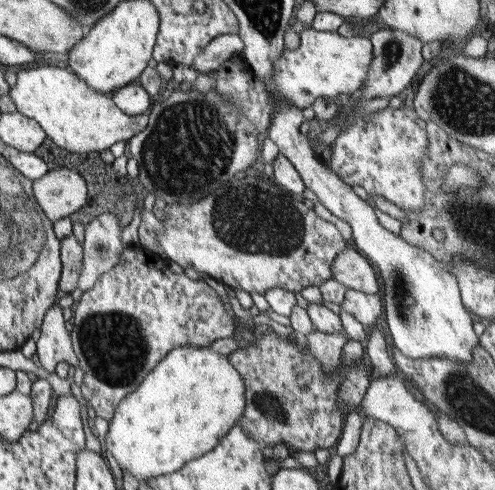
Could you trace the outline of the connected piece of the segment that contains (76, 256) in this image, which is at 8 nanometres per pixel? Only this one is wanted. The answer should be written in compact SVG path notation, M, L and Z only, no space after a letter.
M74 233L61 240L61 263L59 289L71 293L78 288L83 267L83 246Z

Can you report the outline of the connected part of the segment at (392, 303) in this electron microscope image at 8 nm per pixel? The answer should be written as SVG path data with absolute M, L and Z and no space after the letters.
M276 101L273 117L266 135L278 145L279 154L292 162L305 188L312 190L334 216L348 222L352 228L352 246L378 268L382 280L382 299L392 342L402 354L412 360L430 360L434 357L451 358L454 361L470 362L472 349L479 344L474 333L472 318L463 305L457 278L448 266L434 258L433 254L418 246L412 246L378 221L374 209L358 197L352 187L340 180L316 157L308 137L300 133L304 120L302 109L290 101Z

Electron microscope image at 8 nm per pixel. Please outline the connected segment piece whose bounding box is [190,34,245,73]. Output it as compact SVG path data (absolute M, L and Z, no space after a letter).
M220 35L208 43L208 46L193 59L190 67L201 73L210 73L212 70L220 68L221 64L231 56L241 54L244 47L244 42L238 35Z

